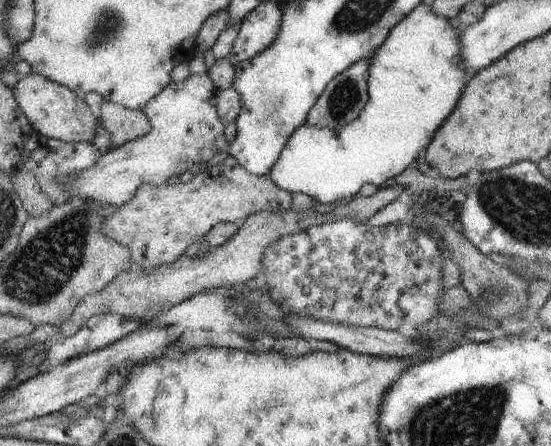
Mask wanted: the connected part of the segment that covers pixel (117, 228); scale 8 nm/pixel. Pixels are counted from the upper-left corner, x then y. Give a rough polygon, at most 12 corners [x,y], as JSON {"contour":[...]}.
{"contour":[[232,156],[188,183],[142,184],[102,232],[133,267],[176,262],[220,222],[292,193]]}

